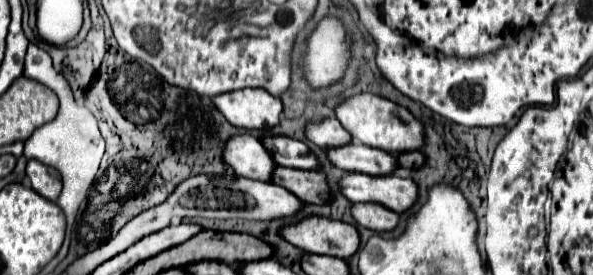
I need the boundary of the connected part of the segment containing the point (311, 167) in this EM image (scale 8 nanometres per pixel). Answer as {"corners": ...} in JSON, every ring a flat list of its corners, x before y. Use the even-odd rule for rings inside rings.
{"corners":[[263,137,261,141,265,149,271,151,275,163,281,167,293,167,293,169,305,169,305,171,317,171,321,167,317,155,311,153,309,147,299,139]]}

